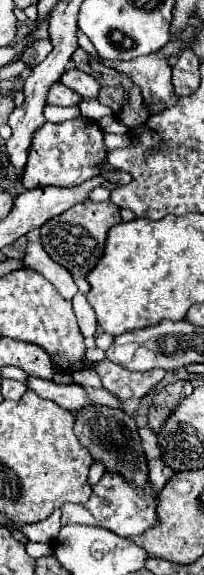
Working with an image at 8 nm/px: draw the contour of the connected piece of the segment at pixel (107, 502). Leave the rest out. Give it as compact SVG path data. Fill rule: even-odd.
M104 473L102 481L92 489L94 495L82 505L66 505L62 507L62 525L68 523L82 523L82 525L96 525L110 529L112 533L120 537L134 537L144 533L156 523L156 493L152 491L152 485L146 483L146 487L140 491L134 491L122 477Z

